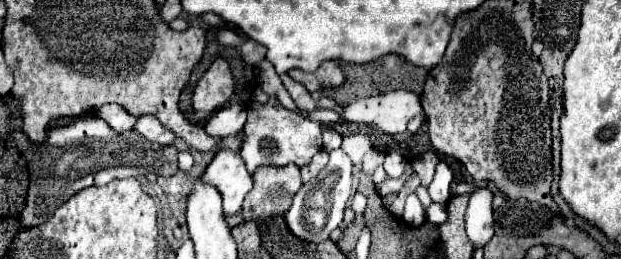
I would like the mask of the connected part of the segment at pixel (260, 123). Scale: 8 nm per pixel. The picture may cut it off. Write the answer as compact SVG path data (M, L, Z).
M274 97L266 103L250 103L248 121L244 125L244 141L240 147L240 155L250 173L254 173L260 165L286 167L294 163L298 167L308 165L308 161L322 149L322 125L318 121L310 121L298 113L284 109Z

